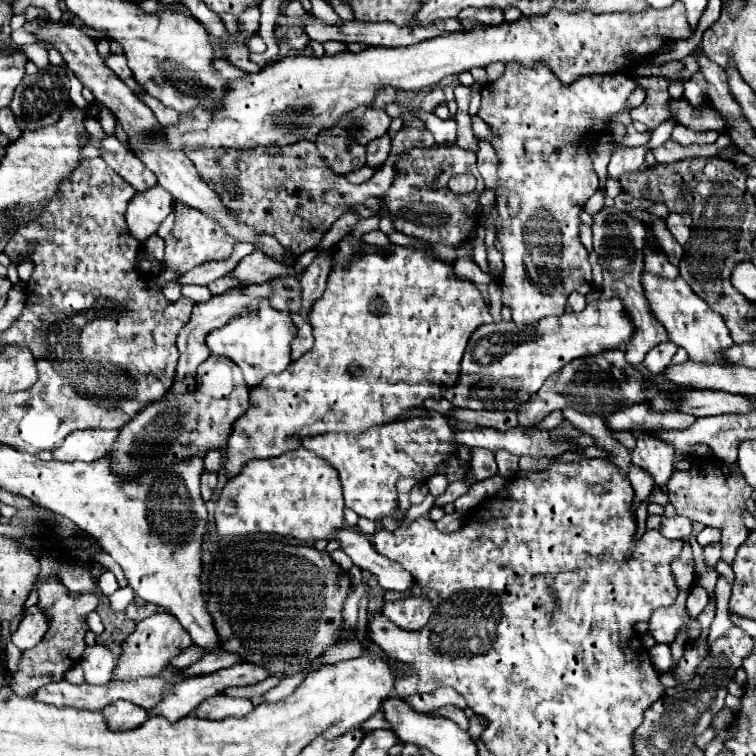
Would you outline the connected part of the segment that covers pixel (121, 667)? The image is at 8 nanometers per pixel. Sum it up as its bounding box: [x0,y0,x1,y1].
[114,613,192,679]

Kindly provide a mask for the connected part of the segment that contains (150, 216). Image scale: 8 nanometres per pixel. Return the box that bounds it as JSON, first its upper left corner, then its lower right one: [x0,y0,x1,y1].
[126,185,174,243]

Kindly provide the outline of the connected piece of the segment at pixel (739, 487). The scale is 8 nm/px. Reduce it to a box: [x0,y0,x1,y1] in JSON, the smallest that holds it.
[668,457,752,565]

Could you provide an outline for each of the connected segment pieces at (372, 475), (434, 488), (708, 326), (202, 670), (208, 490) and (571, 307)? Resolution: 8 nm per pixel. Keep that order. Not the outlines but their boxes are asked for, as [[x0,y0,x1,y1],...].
[[302,411,456,521],[426,473,448,499],[642,271,734,363],[186,653,244,675],[200,471,218,501],[566,293,586,311]]

